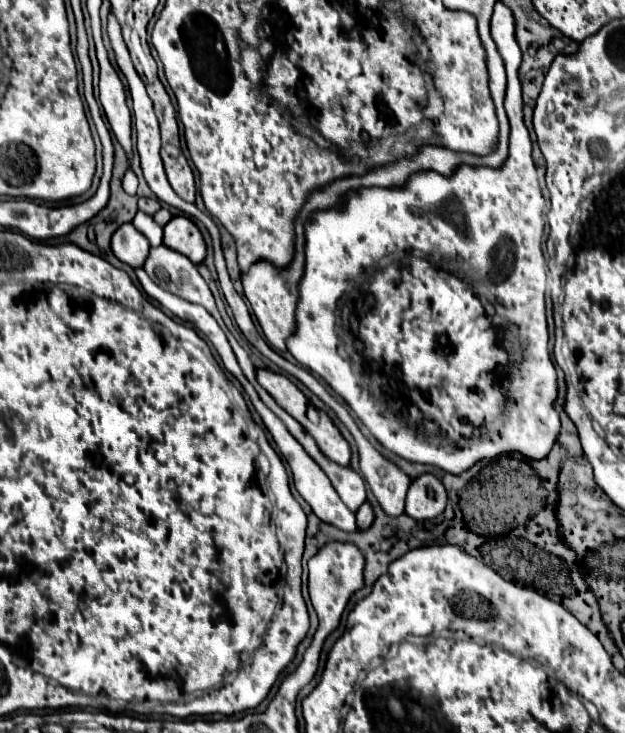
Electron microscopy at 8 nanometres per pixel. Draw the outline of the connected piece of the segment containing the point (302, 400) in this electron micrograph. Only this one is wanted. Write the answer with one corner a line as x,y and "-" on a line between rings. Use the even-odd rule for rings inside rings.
257,369
257,381
259,381
259,385
261,385
291,417
295,417
295,419
315,437
317,445
321,447
321,451
323,451
331,461
335,461
335,463
339,463
339,465
349,465
349,461
351,461
351,447
349,447
349,443
347,443
345,437
339,433
339,429
335,427
335,423
331,421
331,417
329,417
325,411
315,409
315,405
303,395
303,391
301,391
295,383
291,383
285,375
273,373
273,371
269,371
269,369

